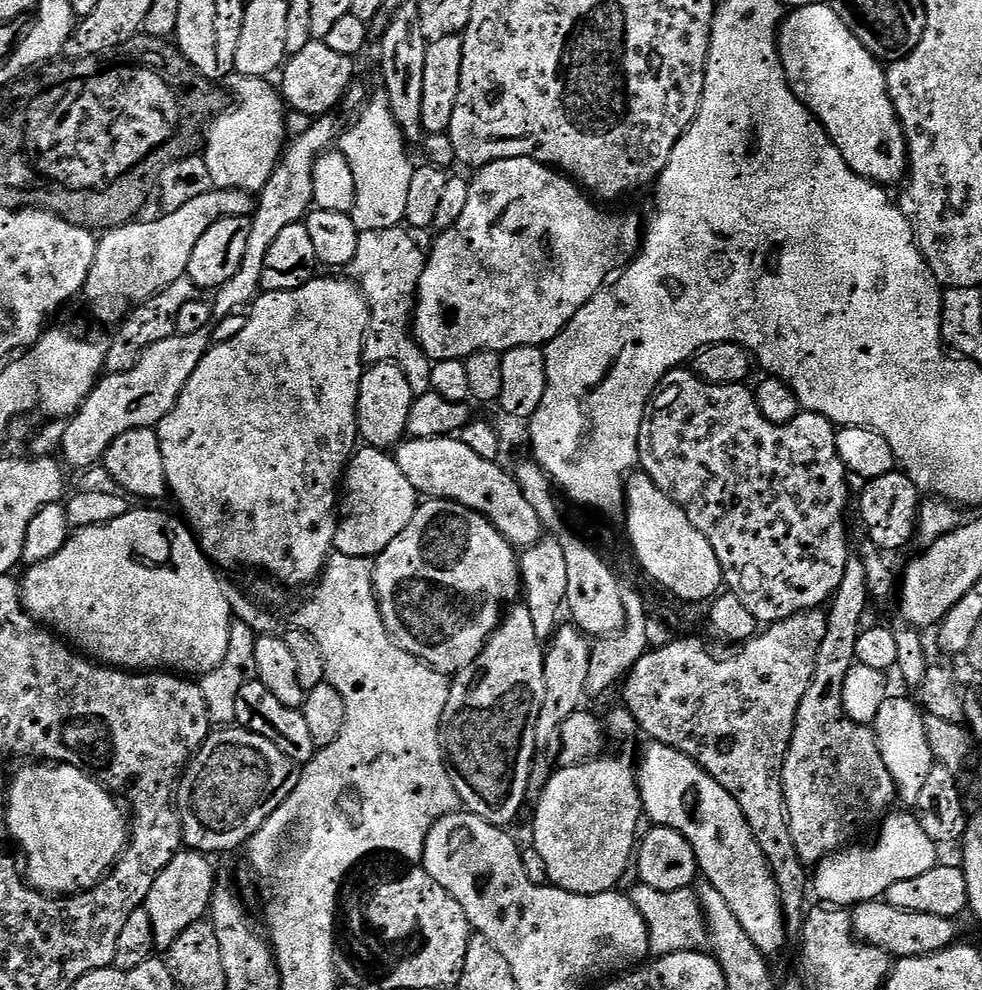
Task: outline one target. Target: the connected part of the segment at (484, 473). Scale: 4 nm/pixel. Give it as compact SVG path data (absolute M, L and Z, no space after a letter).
M451 436L425 440L408 438L395 446L394 455L398 462L398 470L406 474L410 486L414 486L414 490L421 497L433 500L453 500L482 514L500 531L502 538L506 538L506 542L510 542L517 550L530 548L542 539L538 514L531 508L530 502L526 502L526 494L522 494L515 475L509 469L507 472L506 469L499 468L501 465L497 461L478 458L478 454L474 454L474 450L470 450L470 446L463 444L459 438Z

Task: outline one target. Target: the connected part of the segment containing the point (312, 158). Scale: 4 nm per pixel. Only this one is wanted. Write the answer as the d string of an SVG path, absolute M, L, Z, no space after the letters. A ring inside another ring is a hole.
M331 115L313 119L309 129L287 145L272 176L258 193L258 199L255 201L254 211L250 217L250 242L246 242L246 254L242 258L242 266L236 271L234 278L230 278L230 282L226 282L214 292L216 296L214 312L217 317L231 316L237 310L243 309L240 308L243 304L244 307L251 305L261 291L260 279L262 266L266 262L266 250L270 250L274 238L278 238L281 230L286 230L286 226L291 224L301 223L313 207L312 171L316 165L316 159L323 152L329 151L338 140L338 127L336 128L332 119Z

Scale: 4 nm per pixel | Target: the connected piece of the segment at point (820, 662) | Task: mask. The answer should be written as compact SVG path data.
M849 555L842 586L830 601L826 638L818 646L814 678L806 698L802 698L802 706L798 706L794 734L782 766L790 838L794 838L794 850L798 850L798 858L806 866L819 865L832 853L859 841L856 839L867 828L875 829L893 811L898 800L896 783L890 770L886 770L886 762L882 762L875 731L851 720L842 702L846 678L857 663L856 643L868 604L864 557Z

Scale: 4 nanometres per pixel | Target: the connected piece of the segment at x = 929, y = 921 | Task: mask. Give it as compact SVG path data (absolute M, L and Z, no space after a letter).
M887 902L855 905L851 913L852 930L865 944L873 944L883 948L893 958L914 958L915 956L930 956L950 948L957 943L955 923L946 918L938 918L934 914L918 914L898 910Z

